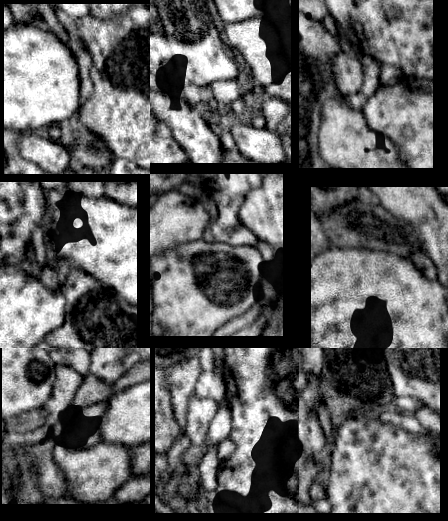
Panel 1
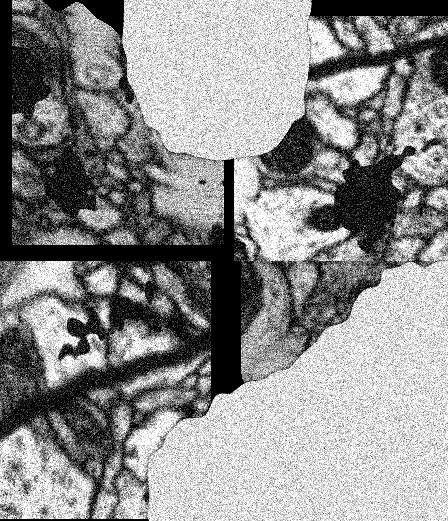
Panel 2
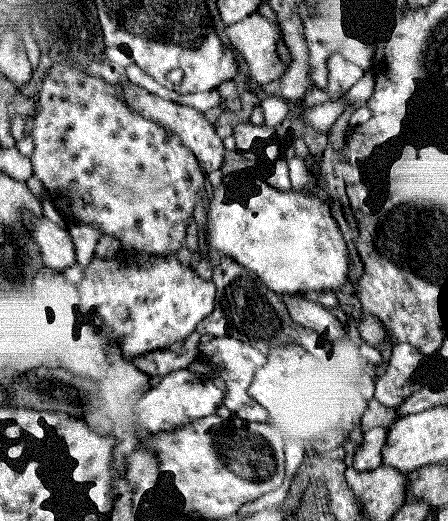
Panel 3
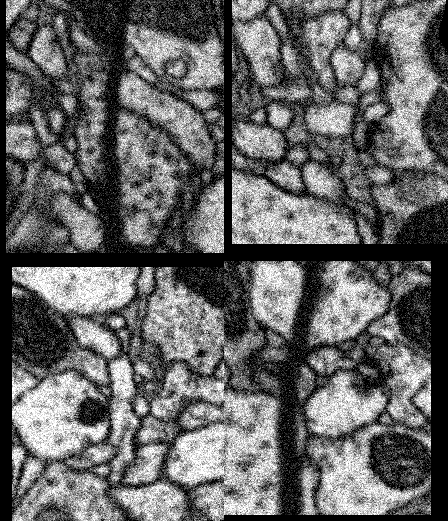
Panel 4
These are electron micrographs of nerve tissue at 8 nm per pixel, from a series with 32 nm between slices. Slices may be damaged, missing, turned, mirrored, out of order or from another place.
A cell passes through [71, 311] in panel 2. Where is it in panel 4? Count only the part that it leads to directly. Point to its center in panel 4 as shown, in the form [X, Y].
[280, 304]

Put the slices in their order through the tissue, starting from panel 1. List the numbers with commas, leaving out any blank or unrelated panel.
1, 3, 4, 2

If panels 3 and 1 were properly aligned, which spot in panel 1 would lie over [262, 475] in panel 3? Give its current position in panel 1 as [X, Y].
[233, 297]

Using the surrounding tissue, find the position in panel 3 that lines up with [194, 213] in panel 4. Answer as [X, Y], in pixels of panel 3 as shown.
[206, 212]

